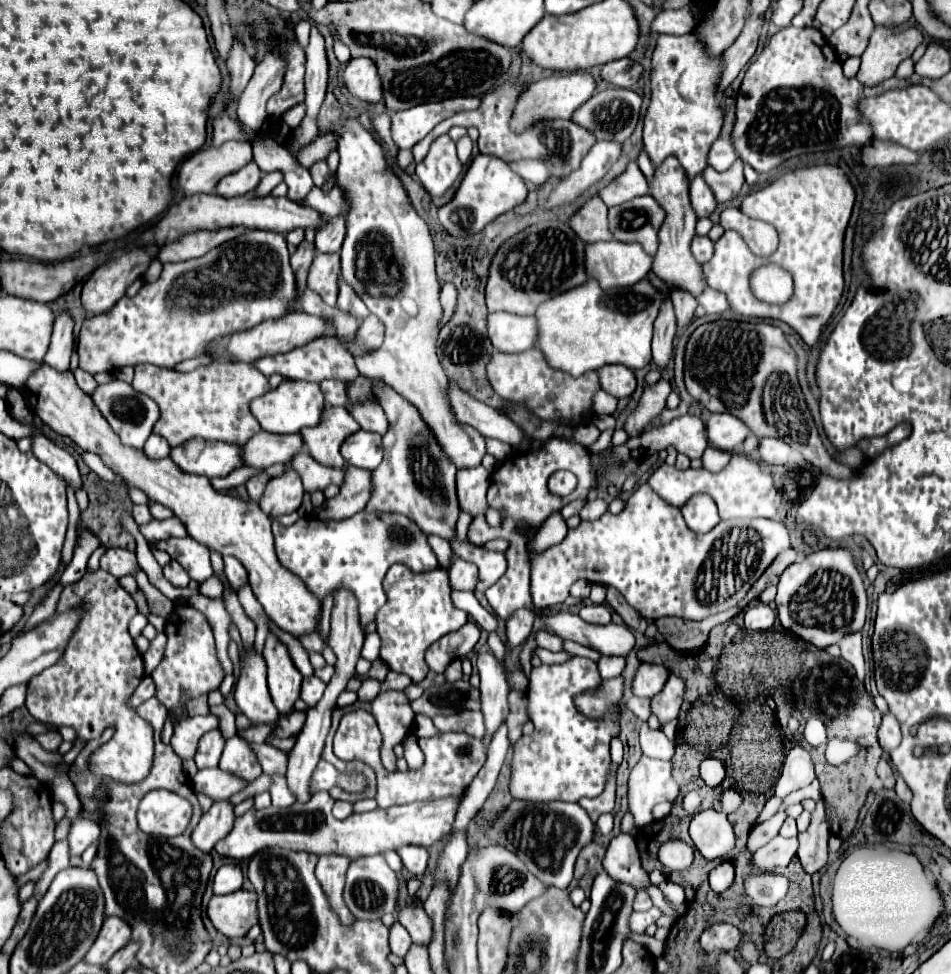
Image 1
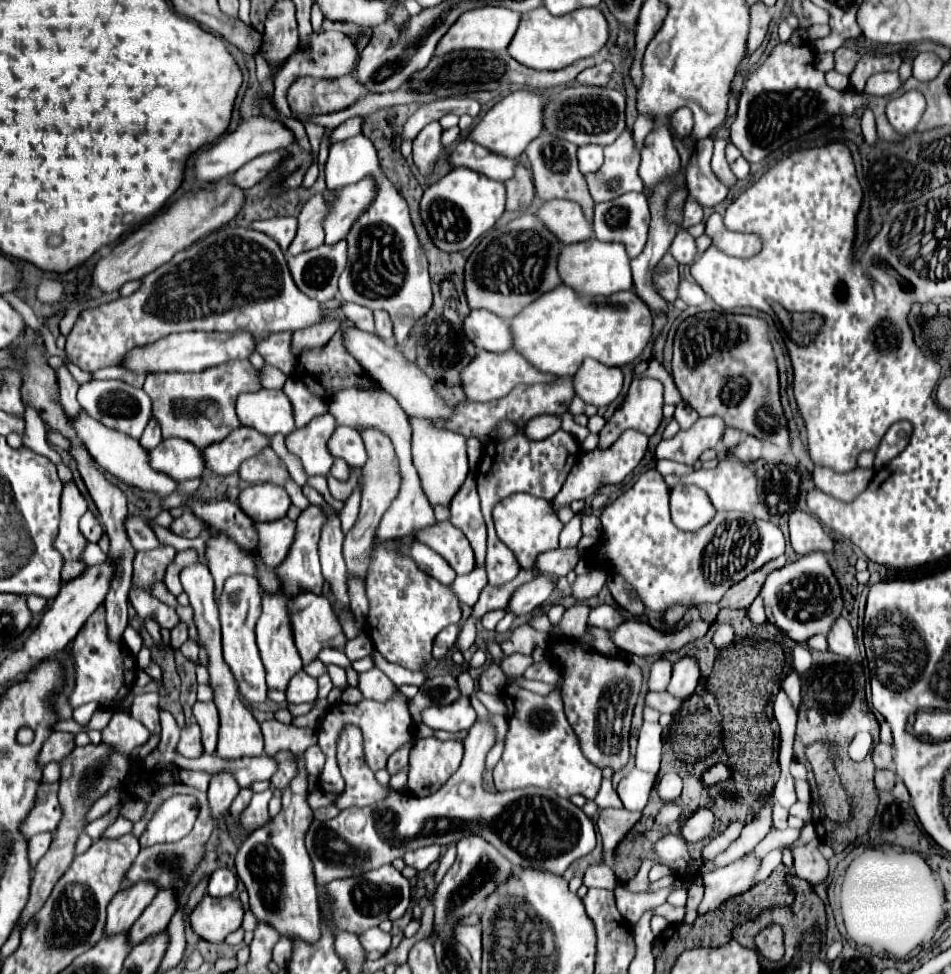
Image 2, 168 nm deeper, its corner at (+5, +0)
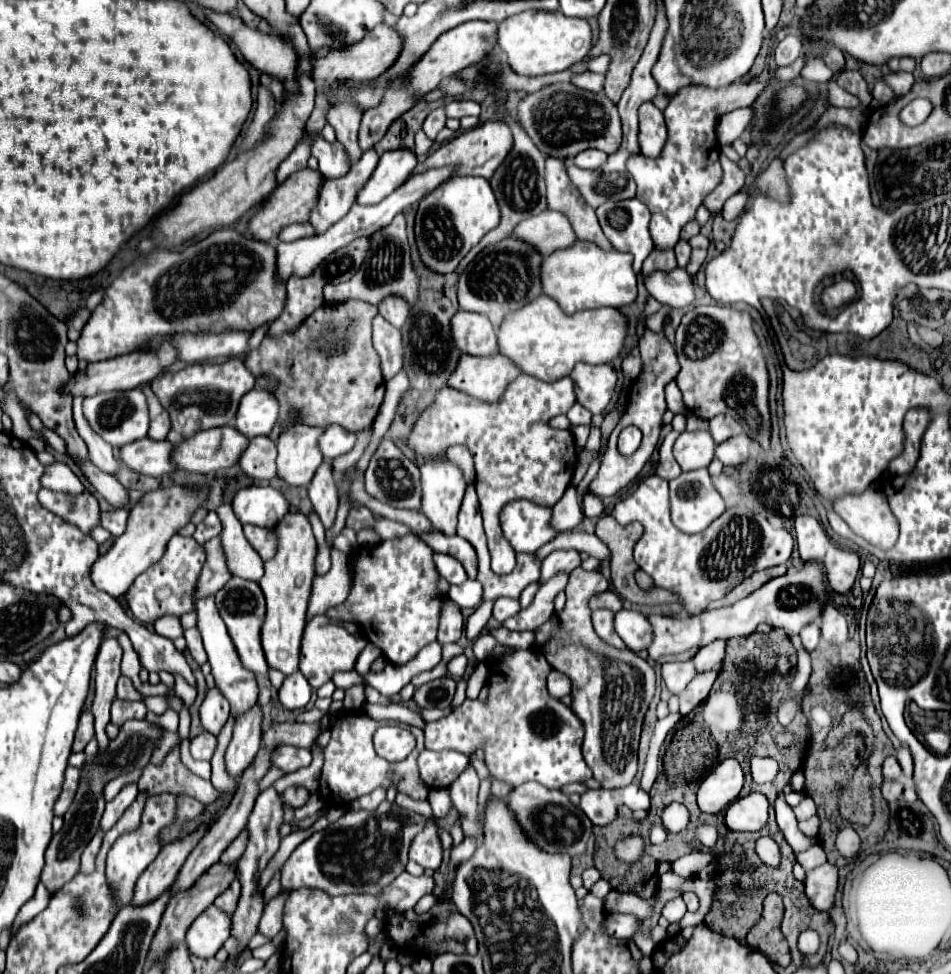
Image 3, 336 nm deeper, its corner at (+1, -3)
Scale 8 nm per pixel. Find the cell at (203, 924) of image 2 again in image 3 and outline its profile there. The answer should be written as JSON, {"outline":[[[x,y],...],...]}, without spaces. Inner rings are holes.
{"outline":[[[209,906],[187,930],[187,948],[197,958],[213,958],[229,938],[231,918],[215,906]]]}

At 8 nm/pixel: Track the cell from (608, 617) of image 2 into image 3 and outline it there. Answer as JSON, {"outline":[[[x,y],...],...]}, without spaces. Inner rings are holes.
{"outline":[[[623,608],[615,614],[615,630],[623,638],[625,646],[635,652],[647,650],[647,646],[651,644],[651,638],[653,638],[647,616],[643,616],[641,612],[635,612],[635,610],[627,610],[627,608]]]}

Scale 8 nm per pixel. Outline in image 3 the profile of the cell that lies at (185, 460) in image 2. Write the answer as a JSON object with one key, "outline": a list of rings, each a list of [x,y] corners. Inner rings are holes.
{"outline":[[[141,438],[135,442],[129,442],[119,448],[119,460],[129,466],[135,472],[147,474],[147,476],[165,476],[175,466],[169,462],[171,454],[171,442],[155,442],[151,438]]]}

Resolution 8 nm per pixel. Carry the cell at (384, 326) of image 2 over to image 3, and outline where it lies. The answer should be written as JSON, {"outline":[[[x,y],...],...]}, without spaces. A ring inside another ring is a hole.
{"outline":[[[385,298],[379,304],[379,314],[387,322],[391,322],[395,328],[401,328],[409,316],[409,306],[407,306],[407,302],[403,302],[403,298]]]}

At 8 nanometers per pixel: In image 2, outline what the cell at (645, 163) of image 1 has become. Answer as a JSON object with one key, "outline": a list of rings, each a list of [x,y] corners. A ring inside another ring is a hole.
{"outline":[[[639,115],[637,121],[635,121],[635,127],[633,127],[633,139],[635,139],[635,149],[641,151],[643,143],[645,143],[645,137],[651,133],[651,127],[653,127],[653,121]]]}

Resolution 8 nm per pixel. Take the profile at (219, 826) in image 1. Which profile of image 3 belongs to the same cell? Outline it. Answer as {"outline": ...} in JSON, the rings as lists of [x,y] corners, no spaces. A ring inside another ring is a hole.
{"outline":[[[255,704],[255,710],[249,710],[235,722],[233,738],[229,742],[229,748],[225,752],[225,764],[227,772],[233,778],[241,778],[245,768],[253,762],[259,746],[261,746],[261,720],[263,712],[259,704]]]}

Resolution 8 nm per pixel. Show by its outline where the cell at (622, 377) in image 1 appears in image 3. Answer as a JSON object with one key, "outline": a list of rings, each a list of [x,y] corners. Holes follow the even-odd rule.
{"outline":[[[579,362],[569,378],[575,384],[577,402],[583,404],[591,414],[601,414],[615,390],[615,370],[609,364],[591,366]]]}

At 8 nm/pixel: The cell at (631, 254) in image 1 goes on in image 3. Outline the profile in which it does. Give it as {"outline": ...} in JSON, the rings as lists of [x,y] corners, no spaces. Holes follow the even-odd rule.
{"outline":[[[575,242],[543,258],[543,294],[555,298],[565,314],[587,308],[621,308],[637,298],[637,276],[631,268],[631,254],[605,252],[593,242]]]}

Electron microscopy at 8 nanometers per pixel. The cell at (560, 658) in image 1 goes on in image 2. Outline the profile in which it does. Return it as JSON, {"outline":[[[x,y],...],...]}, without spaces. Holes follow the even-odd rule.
{"outline":[[[513,653],[509,657],[505,657],[501,661],[501,669],[507,677],[521,677],[525,667],[529,667],[533,663],[531,655],[523,655],[523,653]]]}

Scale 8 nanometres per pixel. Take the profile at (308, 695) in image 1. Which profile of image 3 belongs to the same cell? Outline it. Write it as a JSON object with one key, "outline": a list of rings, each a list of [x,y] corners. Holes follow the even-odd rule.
{"outline":[[[295,672],[285,678],[283,686],[279,688],[279,702],[287,710],[303,710],[311,698],[311,686],[301,672]]]}

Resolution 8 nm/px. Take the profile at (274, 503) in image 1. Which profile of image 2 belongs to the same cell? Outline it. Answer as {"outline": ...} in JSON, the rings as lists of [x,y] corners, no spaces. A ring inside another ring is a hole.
{"outline":[[[261,483],[261,485],[251,485],[245,491],[241,491],[237,503],[255,521],[275,521],[287,515],[291,499],[285,487]]]}

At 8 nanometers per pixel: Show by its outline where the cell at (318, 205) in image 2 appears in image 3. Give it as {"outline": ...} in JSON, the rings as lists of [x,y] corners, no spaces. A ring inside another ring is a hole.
{"outline":[[[371,148],[359,158],[359,162],[353,164],[347,176],[327,180],[323,184],[319,204],[311,214],[311,224],[319,234],[329,230],[335,222],[339,222],[349,212],[349,208],[355,204],[355,194],[359,194],[361,186],[367,182],[367,178],[371,178],[377,162],[379,156]]]}

